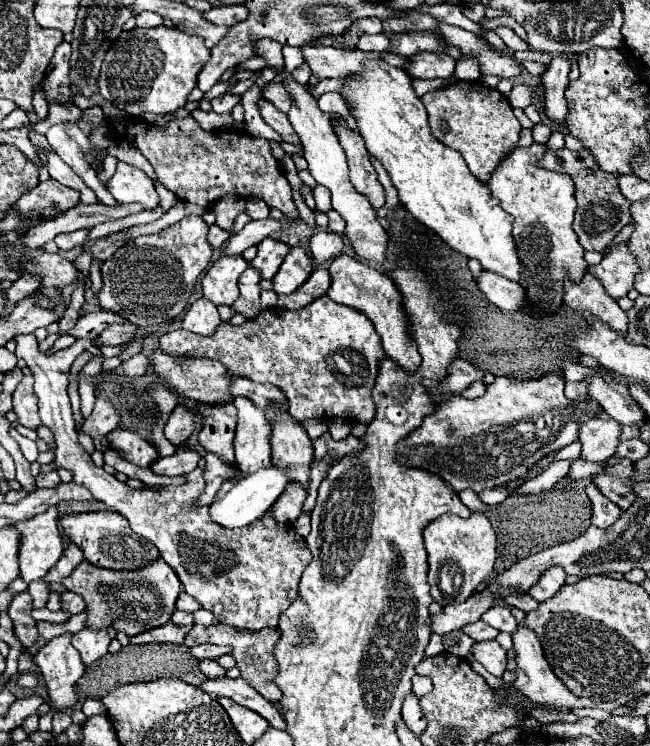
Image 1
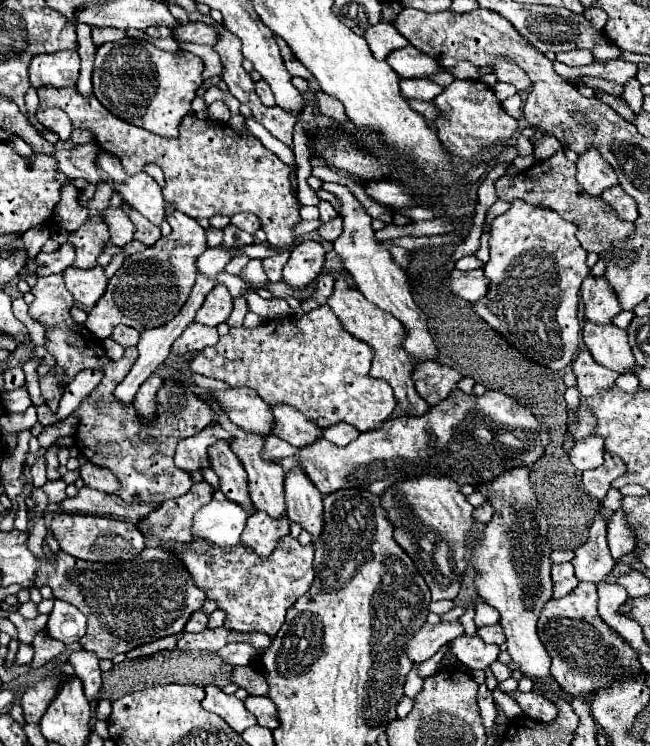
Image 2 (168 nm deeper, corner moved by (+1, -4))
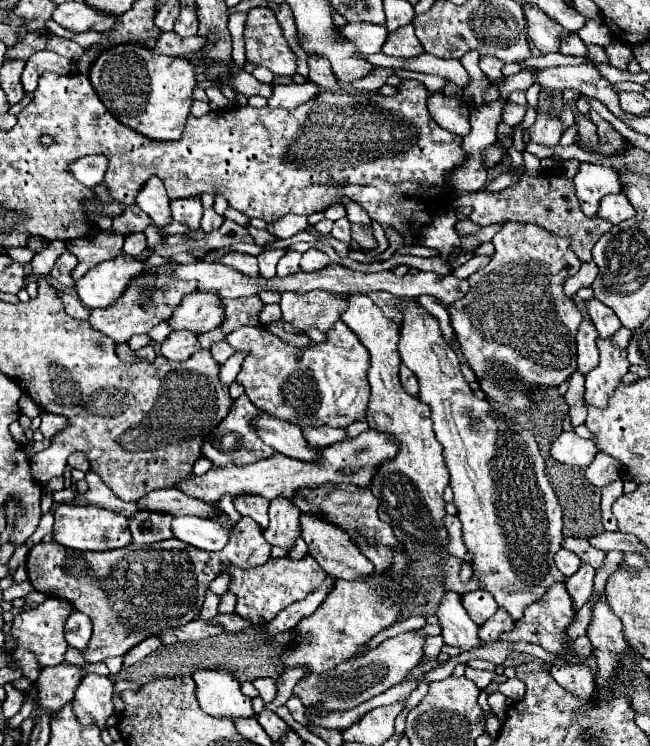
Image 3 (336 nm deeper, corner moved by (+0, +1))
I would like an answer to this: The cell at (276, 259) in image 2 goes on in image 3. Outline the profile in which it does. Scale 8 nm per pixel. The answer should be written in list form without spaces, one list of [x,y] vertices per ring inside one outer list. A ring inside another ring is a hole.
[[[287,251],[279,263],[277,263],[277,275],[279,277],[285,277],[285,275],[291,275],[291,273],[297,273],[301,271],[299,269],[299,261],[301,261],[301,253],[297,251]]]

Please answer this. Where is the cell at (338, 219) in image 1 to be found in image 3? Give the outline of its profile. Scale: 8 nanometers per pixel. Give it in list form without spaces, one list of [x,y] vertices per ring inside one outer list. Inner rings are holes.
[[[347,217],[337,219],[337,221],[335,221],[335,225],[333,225],[331,235],[333,235],[335,239],[339,239],[339,241],[351,243],[351,223],[349,223],[349,219],[347,219]]]

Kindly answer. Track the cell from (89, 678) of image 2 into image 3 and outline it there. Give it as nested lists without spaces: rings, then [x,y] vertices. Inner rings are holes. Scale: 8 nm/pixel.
[[[87,673],[79,683],[73,699],[73,711],[83,721],[95,723],[99,729],[105,727],[107,717],[113,713],[113,683],[109,677]]]

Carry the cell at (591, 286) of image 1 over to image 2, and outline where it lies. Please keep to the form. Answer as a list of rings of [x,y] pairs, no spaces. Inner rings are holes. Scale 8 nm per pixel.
[[[586,322],[582,336],[594,360],[604,368],[624,374],[626,370],[630,370],[630,366],[634,366],[634,356],[628,344],[626,330],[620,330],[614,324],[600,326],[594,322]]]

